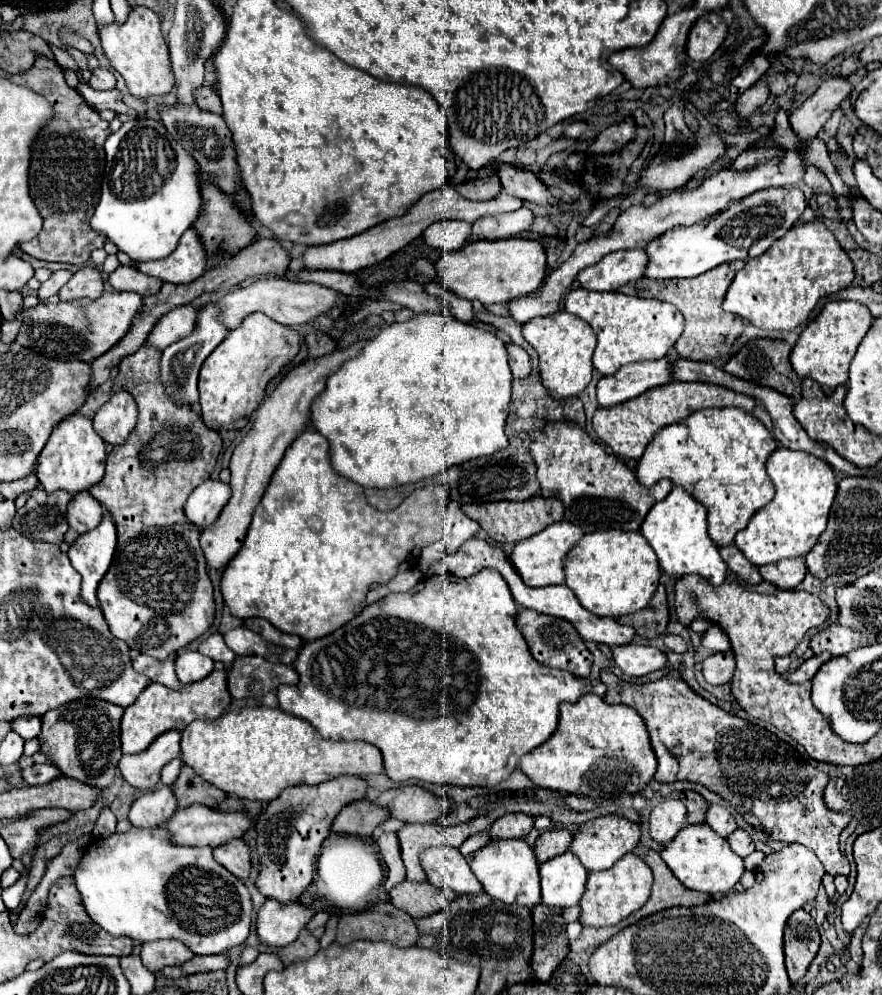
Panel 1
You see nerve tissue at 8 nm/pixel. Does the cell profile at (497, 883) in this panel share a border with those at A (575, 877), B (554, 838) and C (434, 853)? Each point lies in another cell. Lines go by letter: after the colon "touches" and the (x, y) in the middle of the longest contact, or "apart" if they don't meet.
A: touches (539, 882)
B: touches (535, 855)
C: touches (475, 875)

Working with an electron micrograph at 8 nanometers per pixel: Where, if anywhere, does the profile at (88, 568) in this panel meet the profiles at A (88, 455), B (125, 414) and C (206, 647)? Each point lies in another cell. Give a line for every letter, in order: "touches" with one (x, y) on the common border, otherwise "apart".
A: apart
B: apart
C: apart

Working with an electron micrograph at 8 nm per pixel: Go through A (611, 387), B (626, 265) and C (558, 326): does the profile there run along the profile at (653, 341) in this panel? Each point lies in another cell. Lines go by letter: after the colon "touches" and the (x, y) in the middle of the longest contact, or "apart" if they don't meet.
A: touches (636, 362)
B: touches (598, 290)
C: touches (590, 327)

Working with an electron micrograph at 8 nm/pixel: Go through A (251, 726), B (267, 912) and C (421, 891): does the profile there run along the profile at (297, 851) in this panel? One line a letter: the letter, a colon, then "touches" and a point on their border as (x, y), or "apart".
A: touches (313, 785)
B: touches (281, 901)
C: apart

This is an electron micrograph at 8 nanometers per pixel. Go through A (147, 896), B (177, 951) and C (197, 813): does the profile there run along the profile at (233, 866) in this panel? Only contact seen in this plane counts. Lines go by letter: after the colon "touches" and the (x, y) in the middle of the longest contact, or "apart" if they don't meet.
A: touches (225, 867)
B: apart
C: touches (228, 842)

